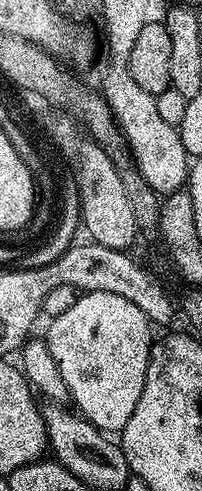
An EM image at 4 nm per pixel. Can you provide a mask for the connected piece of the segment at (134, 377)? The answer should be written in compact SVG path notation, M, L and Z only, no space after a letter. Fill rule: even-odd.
M109 292L77 295L74 306L70 306L66 314L51 317L49 324L52 325L48 328L48 336L46 335L48 353L54 358L62 374L62 382L66 382L75 411L101 432L118 434L126 426L126 422L130 422L130 414L134 414L134 406L138 406L138 398L142 398L142 386L146 382L148 359L154 343L153 325L146 314L142 314L142 310L134 306L134 302L126 302L126 298L118 298L118 294Z

